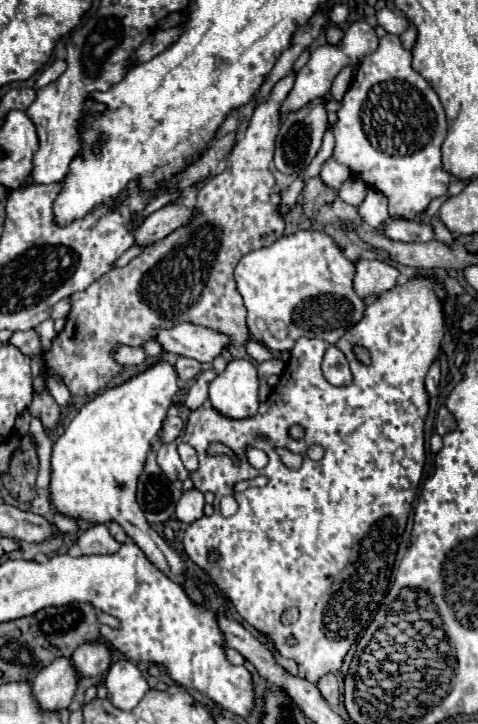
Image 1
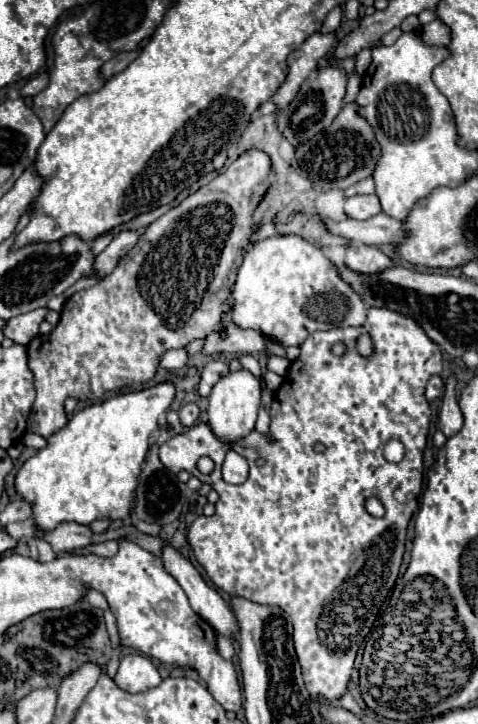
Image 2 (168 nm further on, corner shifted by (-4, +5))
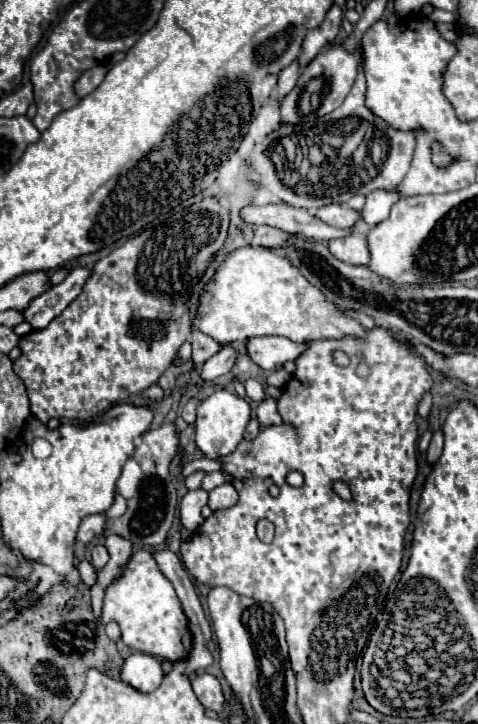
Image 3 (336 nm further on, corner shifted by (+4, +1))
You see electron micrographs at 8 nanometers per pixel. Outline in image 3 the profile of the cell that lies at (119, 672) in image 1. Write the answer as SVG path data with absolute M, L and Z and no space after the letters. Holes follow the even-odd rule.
M133 653L123 661L121 681L137 691L153 691L161 685L163 671L161 663L147 653Z

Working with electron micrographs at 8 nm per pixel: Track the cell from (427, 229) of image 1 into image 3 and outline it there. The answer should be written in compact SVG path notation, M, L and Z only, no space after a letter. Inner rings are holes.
M285 203L277 205L249 205L241 211L241 217L253 225L271 225L293 235L303 235L315 241L331 241L351 233L351 229L339 229L315 219L313 211L297 209Z

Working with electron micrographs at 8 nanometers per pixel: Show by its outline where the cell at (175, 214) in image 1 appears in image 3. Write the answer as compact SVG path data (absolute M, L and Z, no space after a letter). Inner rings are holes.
M83 265L75 267L73 273L69 273L65 281L51 287L47 293L37 297L23 311L25 321L31 323L33 329L45 329L49 325L49 321L55 319L83 291L83 285L89 279L91 271L93 271L91 267L83 267Z

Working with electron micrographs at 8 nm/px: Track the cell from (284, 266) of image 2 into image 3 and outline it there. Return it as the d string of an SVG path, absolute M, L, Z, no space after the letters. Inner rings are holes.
M243 247L227 255L227 259L219 265L213 281L209 283L205 295L201 297L201 307L195 325L221 345L227 345L231 341L241 343L247 337L257 337L257 335L279 335L291 339L293 343L303 343L323 337L339 339L345 335L365 337L365 329L361 327L361 323L355 323L355 319L347 319L347 315L343 315L343 309L339 309L315 285L303 279L303 275L299 275L299 269L291 265L287 257L265 247Z

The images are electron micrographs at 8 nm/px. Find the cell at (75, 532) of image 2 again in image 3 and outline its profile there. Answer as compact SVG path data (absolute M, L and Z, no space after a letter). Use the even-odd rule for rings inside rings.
M89 515L89 517L85 517L81 521L81 529L77 533L77 541L85 543L85 545L95 541L103 533L103 523L105 523L103 515Z

